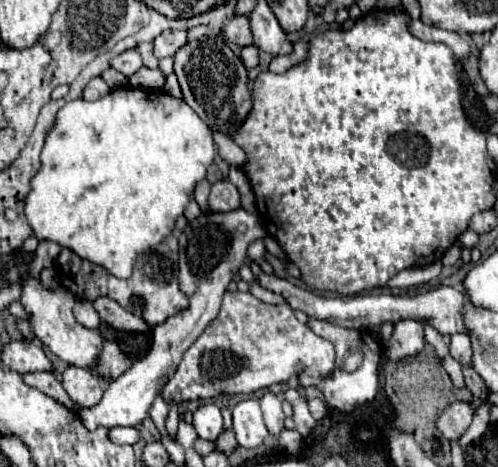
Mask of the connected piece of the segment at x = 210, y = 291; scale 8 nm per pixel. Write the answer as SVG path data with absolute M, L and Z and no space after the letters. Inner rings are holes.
M237 208L233 212L223 212L223 214L201 214L199 218L191 220L187 224L187 228L181 232L179 236L179 288L187 294L189 298L189 308L181 310L179 314L167 318L163 324L155 326L153 330L153 346L149 350L149 354L141 360L137 360L125 374L121 374L115 382L111 382L105 388L105 394L101 398L99 404L91 406L91 408L83 408L79 410L79 418L83 422L83 426L87 430L95 430L99 426L103 428L115 428L115 426L139 426L147 414L149 408L153 404L153 400L159 396L161 388L167 384L167 380L175 374L185 350L199 338L199 334L205 330L205 326L219 314L221 308L221 298L231 282L231 278L235 276L235 272L239 270L239 266L245 262L247 258L247 246L259 238L265 236L265 228L259 222L259 218L255 214L245 212L243 208Z

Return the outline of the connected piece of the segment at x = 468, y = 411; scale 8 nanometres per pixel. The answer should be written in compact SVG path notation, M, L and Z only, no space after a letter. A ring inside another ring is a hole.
M453 402L437 420L437 428L449 440L459 440L471 426L473 408L467 402Z

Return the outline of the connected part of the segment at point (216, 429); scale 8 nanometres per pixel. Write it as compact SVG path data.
M215 404L199 406L193 414L193 428L203 440L217 440L223 430L223 416Z

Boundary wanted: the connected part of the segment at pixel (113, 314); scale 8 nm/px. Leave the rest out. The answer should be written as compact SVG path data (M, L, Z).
M99 296L93 300L93 308L99 314L99 318L103 322L107 322L109 326L123 330L123 332L145 332L149 330L147 322L143 322L141 318L133 316L131 312L127 312L125 308L121 308L115 300L111 300L109 296Z

